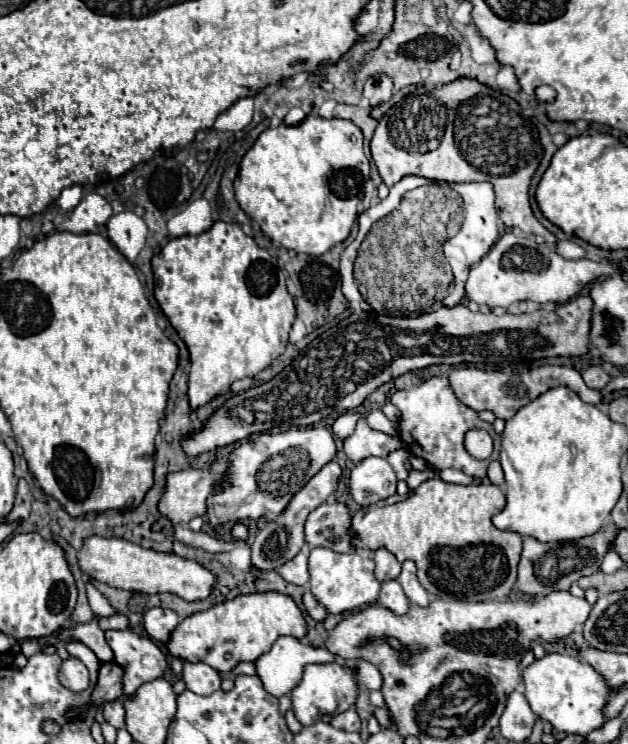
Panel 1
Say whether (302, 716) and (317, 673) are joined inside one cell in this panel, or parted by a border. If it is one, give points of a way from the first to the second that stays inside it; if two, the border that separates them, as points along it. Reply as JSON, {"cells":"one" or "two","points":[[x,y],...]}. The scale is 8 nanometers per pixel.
{"cells":"one","points":[[301,712]]}

